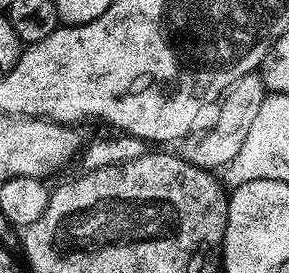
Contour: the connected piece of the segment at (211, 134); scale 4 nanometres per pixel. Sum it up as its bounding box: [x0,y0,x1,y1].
[179,72,266,169]

